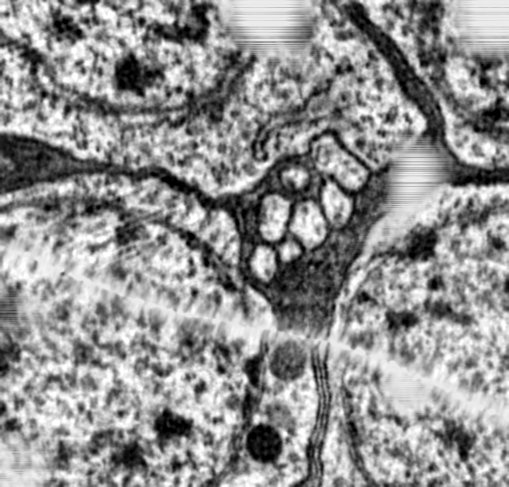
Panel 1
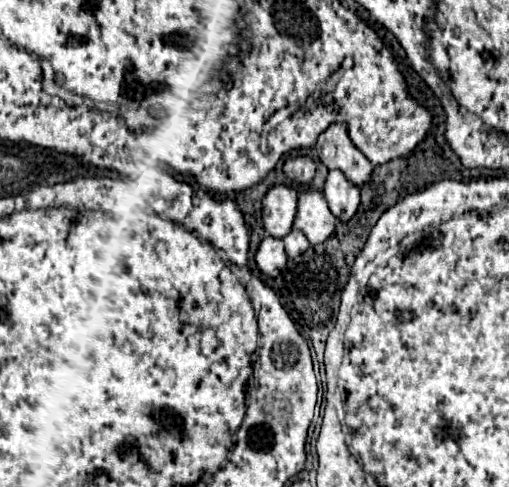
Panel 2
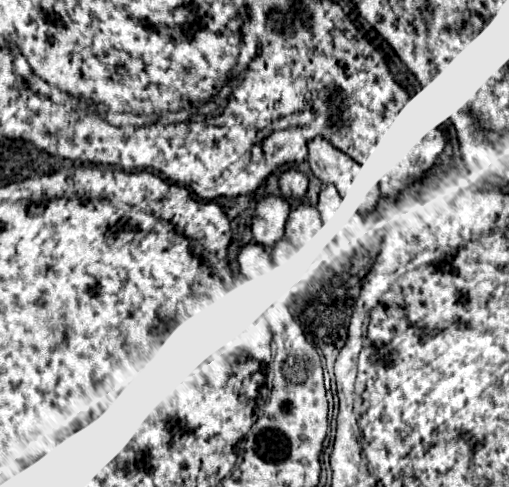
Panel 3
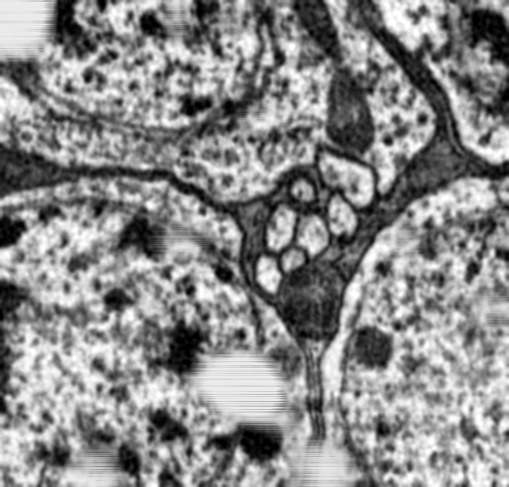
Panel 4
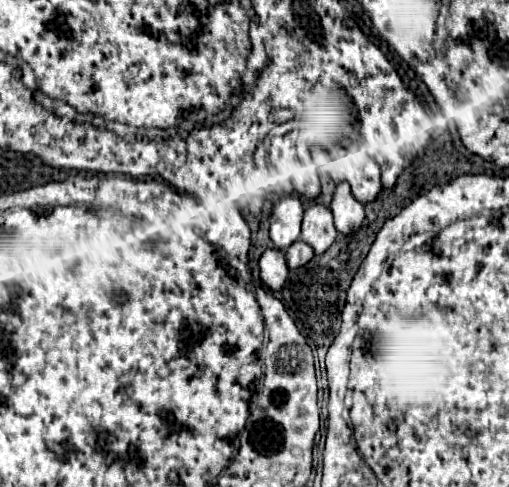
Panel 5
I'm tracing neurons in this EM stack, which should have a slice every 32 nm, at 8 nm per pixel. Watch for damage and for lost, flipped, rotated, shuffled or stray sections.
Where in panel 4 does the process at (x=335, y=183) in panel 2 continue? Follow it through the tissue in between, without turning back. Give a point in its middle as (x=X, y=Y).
(x=343, y=221)

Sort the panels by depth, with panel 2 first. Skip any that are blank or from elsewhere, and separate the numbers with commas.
2, 1, 3, 5, 4

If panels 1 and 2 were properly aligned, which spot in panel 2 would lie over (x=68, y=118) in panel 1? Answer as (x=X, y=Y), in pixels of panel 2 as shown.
(x=70, y=125)

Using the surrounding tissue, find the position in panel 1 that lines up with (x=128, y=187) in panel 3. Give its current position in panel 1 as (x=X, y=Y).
(x=137, y=192)

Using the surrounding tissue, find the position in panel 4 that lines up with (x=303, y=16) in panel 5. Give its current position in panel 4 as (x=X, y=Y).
(x=309, y=13)

